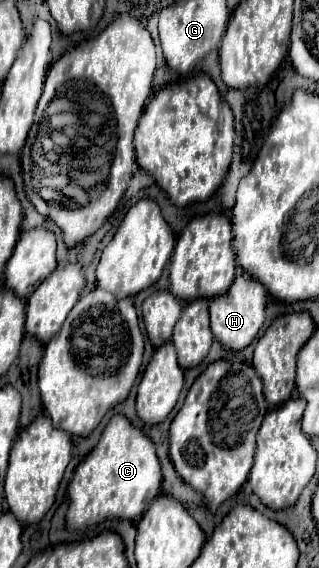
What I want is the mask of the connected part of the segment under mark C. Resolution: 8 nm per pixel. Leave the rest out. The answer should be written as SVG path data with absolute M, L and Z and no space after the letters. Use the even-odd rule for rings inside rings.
M114 414L106 424L98 444L78 464L74 478L68 486L68 528L80 530L84 526L98 524L104 518L138 520L152 502L152 498L160 494L160 484L162 472L154 442L138 428L134 428L126 416Z

